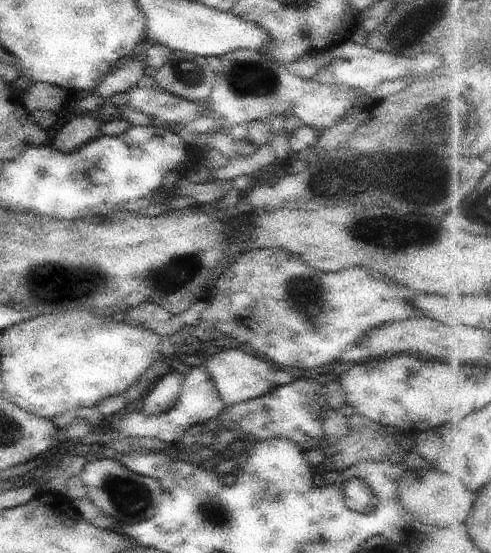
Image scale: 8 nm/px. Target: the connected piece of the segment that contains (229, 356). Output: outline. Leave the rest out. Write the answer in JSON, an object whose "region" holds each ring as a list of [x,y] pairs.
{"region":[[[233,347],[218,352],[208,360],[206,368],[227,407],[268,395],[278,387],[276,372],[279,367],[245,348]]]}

